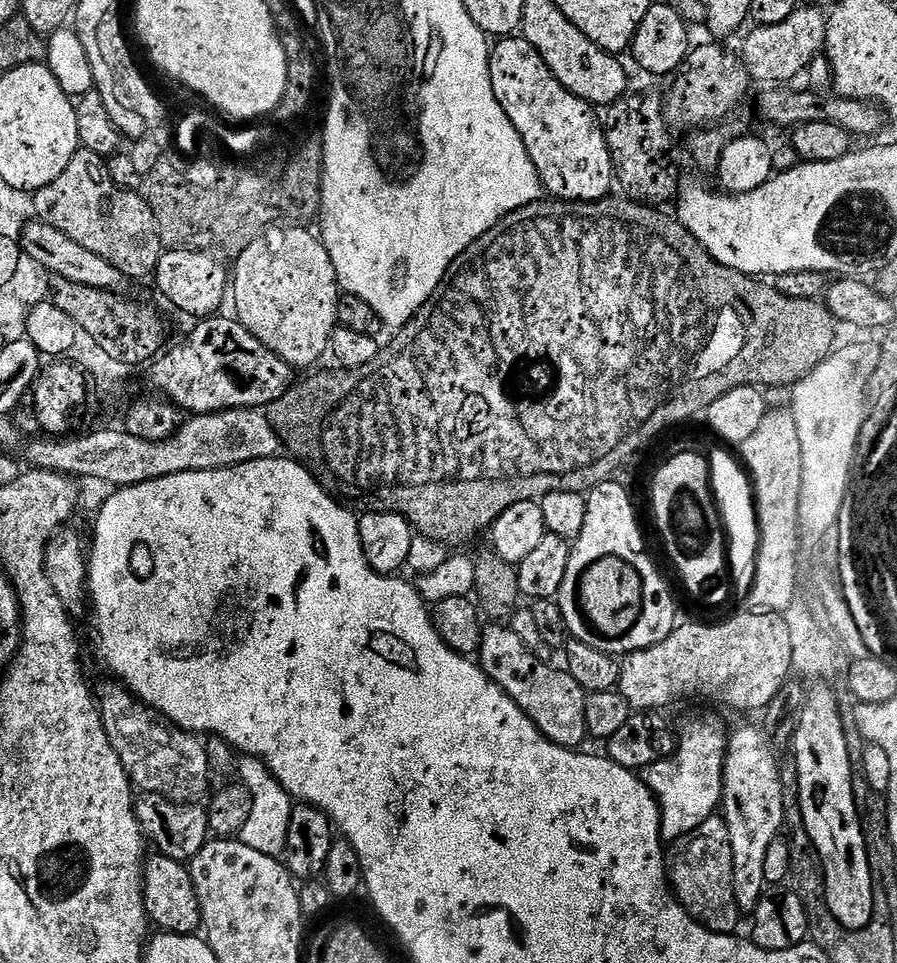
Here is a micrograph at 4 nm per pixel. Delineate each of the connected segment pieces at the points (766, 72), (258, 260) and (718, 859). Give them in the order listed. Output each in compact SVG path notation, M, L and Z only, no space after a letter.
M819 5L799 6L793 11L786 20L780 24L764 27L757 25L740 44L738 55L741 63L745 65L755 83L774 84L778 82L780 86L793 83L792 80L800 75L818 56L824 52L826 42L826 30L830 28L829 13Z
M276 226L263 237L248 246L234 261L234 275L230 286L239 297L234 316L258 340L269 348L278 360L284 360L292 368L301 370L319 362L329 351L332 333L338 327L336 311L340 308L342 293L336 283L336 271L330 262L330 254L319 235L295 226Z
M708 819L693 835L675 841L670 852L670 887L680 905L710 931L735 933L740 924L740 908L736 905L738 893L732 882L730 834L723 819Z

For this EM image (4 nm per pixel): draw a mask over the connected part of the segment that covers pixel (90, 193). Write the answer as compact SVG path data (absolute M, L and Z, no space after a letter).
M86 147L75 152L70 166L62 170L62 174L41 192L34 196L34 212L37 217L54 230L66 234L78 246L90 250L90 254L98 254L98 258L106 258L110 266L120 271L121 277L148 276L156 271L156 263L162 255L162 232L156 229L156 216L152 208L140 196L132 192L119 192L114 188L114 180L106 166L107 159Z

